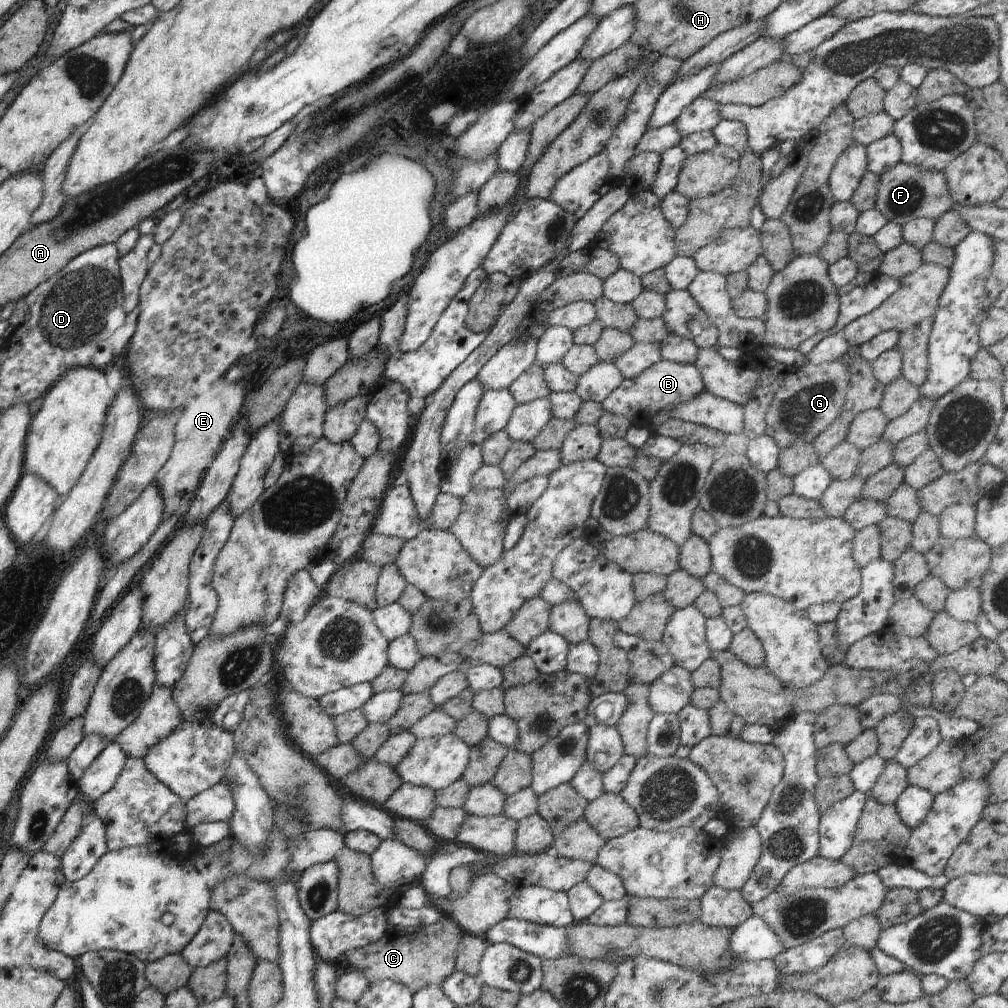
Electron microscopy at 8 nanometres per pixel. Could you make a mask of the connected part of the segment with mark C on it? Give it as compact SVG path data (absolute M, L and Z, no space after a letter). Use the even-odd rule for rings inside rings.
M445 914L431 925L419 925L410 929L391 928L378 942L345 953L351 966L360 969L368 982L390 979L407 986L412 994L427 986L442 986L455 971L456 949L464 931Z

